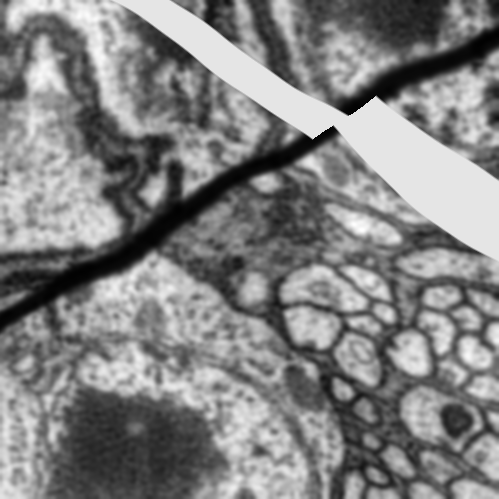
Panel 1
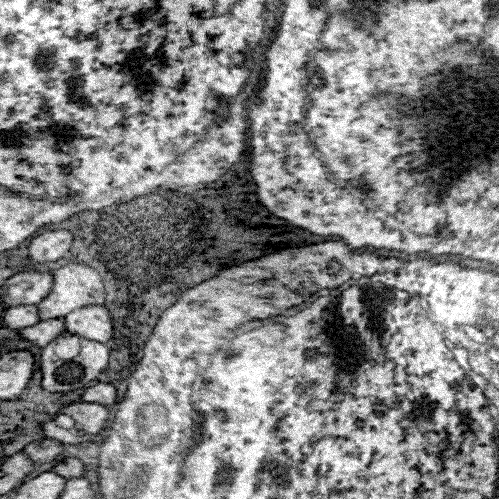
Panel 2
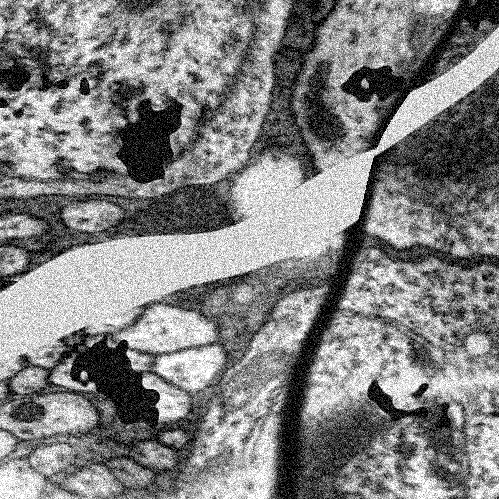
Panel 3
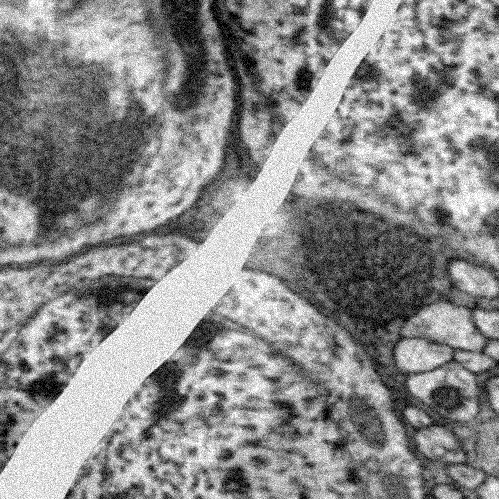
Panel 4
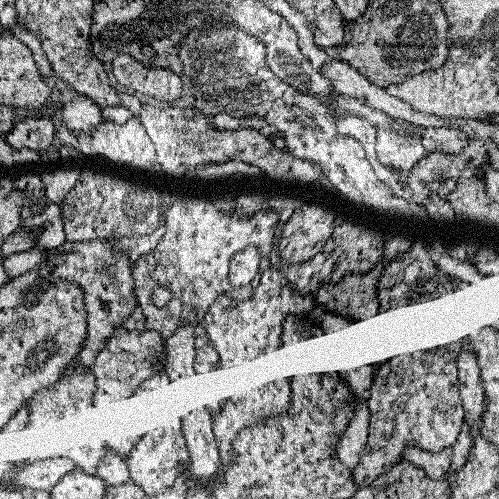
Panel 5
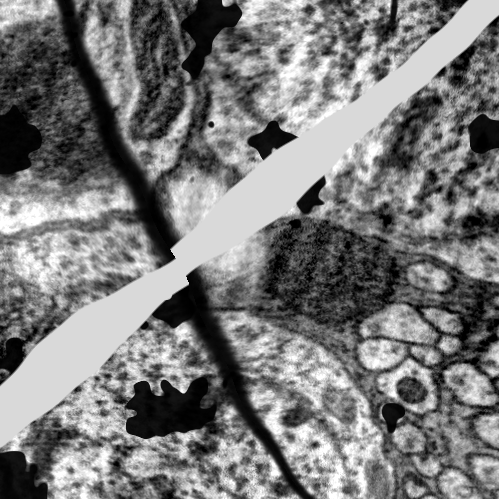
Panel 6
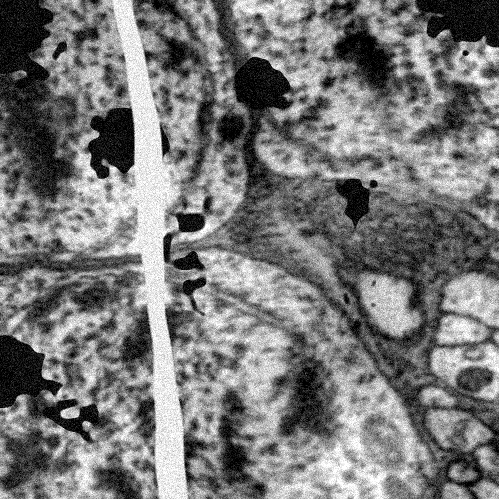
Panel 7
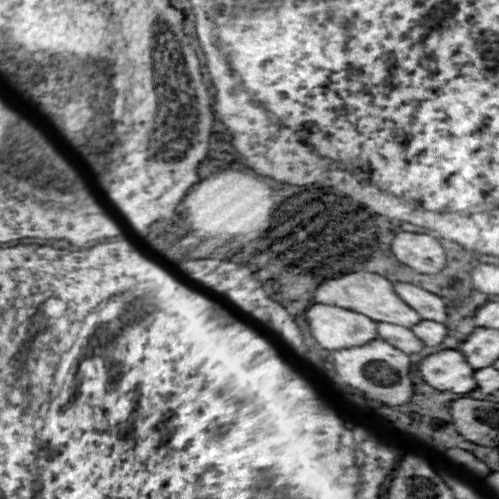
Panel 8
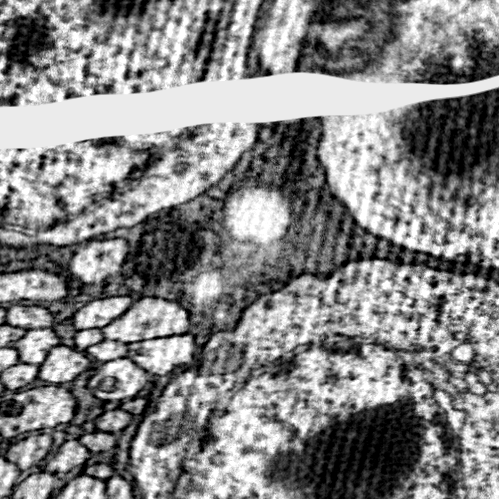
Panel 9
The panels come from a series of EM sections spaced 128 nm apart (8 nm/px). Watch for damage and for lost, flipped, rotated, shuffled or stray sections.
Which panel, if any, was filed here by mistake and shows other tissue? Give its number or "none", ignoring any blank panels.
5

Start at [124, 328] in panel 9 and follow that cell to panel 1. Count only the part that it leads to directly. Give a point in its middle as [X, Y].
[320, 284]

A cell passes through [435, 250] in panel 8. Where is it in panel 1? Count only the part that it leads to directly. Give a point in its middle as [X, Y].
[375, 231]

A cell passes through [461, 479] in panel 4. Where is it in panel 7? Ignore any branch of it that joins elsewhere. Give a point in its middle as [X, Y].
[490, 459]

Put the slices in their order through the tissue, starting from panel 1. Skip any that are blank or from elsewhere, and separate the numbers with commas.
1, 9, 3, 8, 6, 4, 2, 7

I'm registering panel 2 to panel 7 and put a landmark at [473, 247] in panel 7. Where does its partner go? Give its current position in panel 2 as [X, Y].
[72, 241]

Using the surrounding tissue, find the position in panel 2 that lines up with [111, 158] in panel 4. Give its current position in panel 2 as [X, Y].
[380, 158]

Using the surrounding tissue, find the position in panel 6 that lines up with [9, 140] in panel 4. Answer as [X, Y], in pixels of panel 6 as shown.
[41, 119]

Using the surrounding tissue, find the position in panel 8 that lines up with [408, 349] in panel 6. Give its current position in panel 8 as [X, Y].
[392, 331]

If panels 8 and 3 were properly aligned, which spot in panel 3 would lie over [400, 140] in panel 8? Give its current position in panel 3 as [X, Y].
[100, 130]

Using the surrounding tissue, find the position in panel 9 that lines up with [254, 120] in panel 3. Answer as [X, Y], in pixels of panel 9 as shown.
[244, 143]

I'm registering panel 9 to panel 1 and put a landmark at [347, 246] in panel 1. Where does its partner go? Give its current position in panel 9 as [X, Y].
[139, 275]

